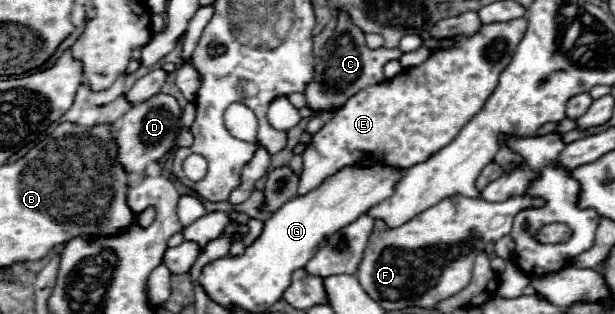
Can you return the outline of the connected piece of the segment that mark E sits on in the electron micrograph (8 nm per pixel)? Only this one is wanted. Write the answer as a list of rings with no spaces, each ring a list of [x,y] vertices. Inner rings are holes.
[[[526,19],[484,25],[472,37],[454,37],[456,43],[452,49],[432,51],[432,55],[422,65],[408,67],[394,79],[388,79],[380,85],[372,85],[370,89],[362,89],[354,97],[350,97],[346,105],[332,117],[332,121],[328,121],[328,125],[324,125],[312,137],[312,143],[302,153],[304,167],[300,173],[298,195],[310,193],[326,177],[330,177],[330,173],[336,173],[346,165],[352,165],[364,155],[382,157],[390,165],[408,169],[418,161],[426,161],[430,153],[436,153],[438,149],[446,147],[458,135],[462,125],[466,125],[482,109],[482,105],[494,91],[494,85],[498,85],[500,71],[510,63],[510,57],[514,55],[518,41],[524,37],[524,31],[526,31]],[[436,95],[444,95],[438,105],[436,105]]]

